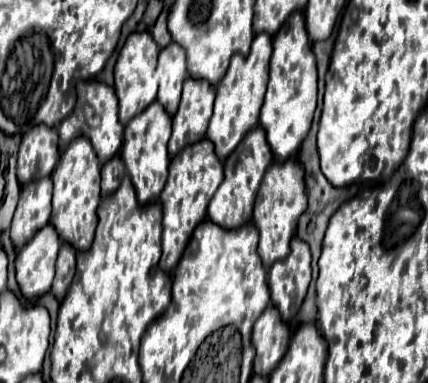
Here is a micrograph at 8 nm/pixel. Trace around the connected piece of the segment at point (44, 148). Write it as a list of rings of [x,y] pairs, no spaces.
[[[38,124],[22,136],[18,152],[18,182],[28,184],[52,174],[60,158],[58,150],[58,130]]]

